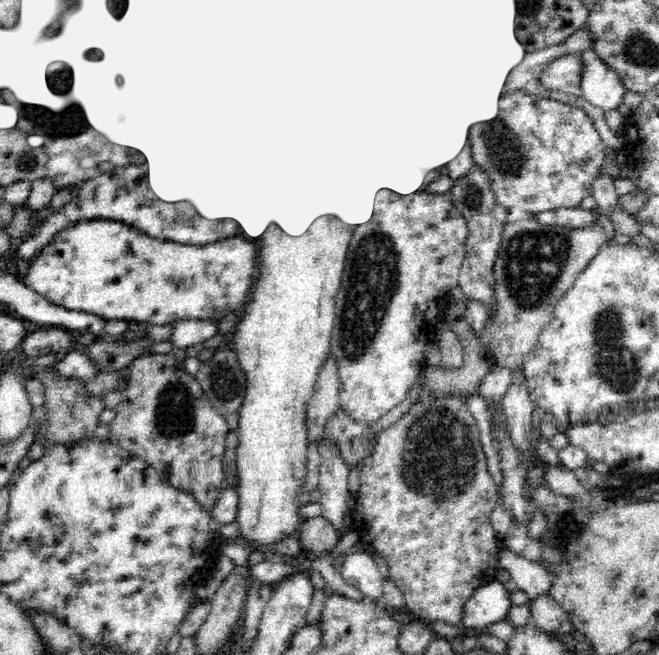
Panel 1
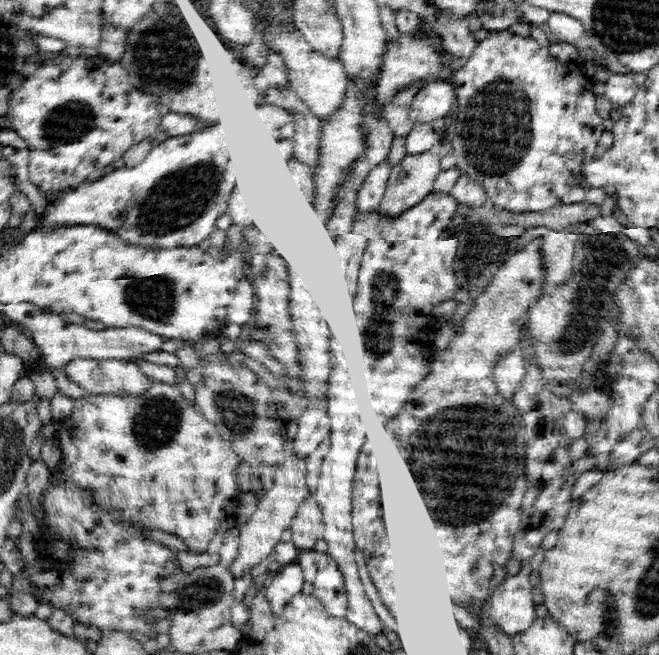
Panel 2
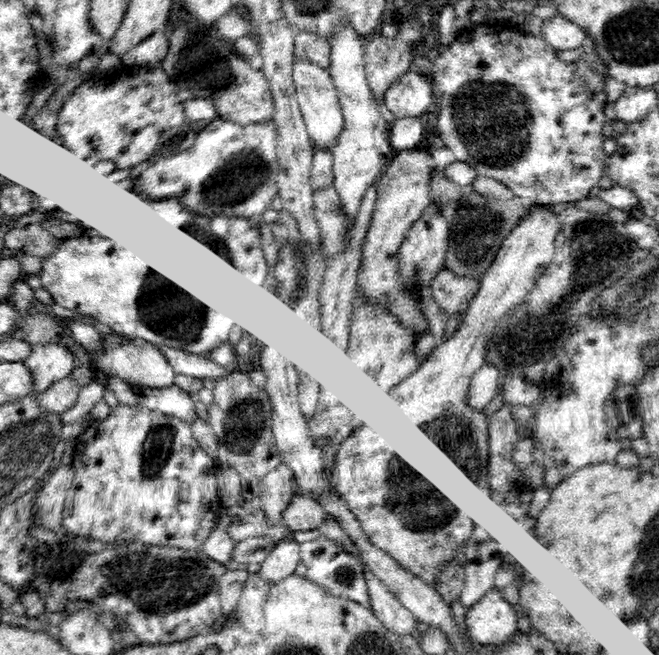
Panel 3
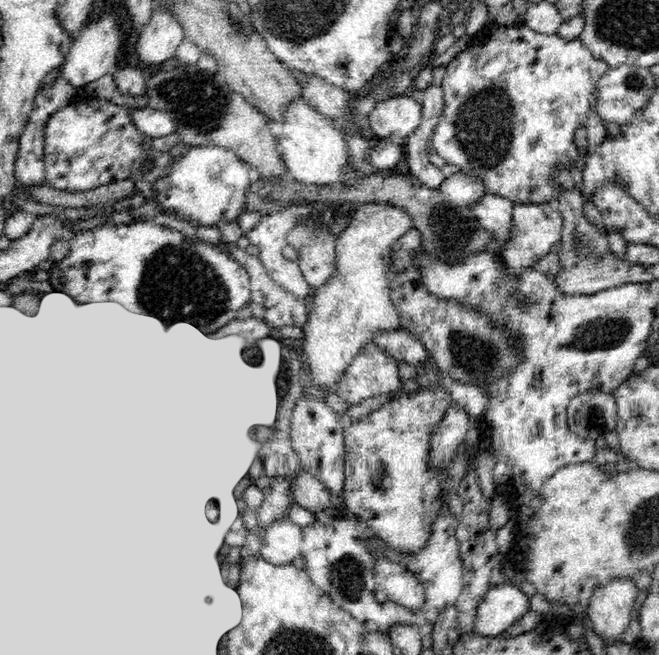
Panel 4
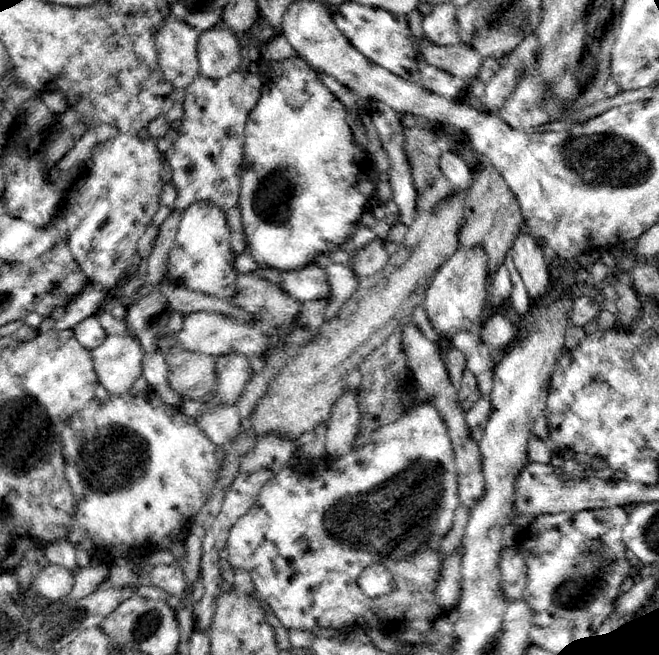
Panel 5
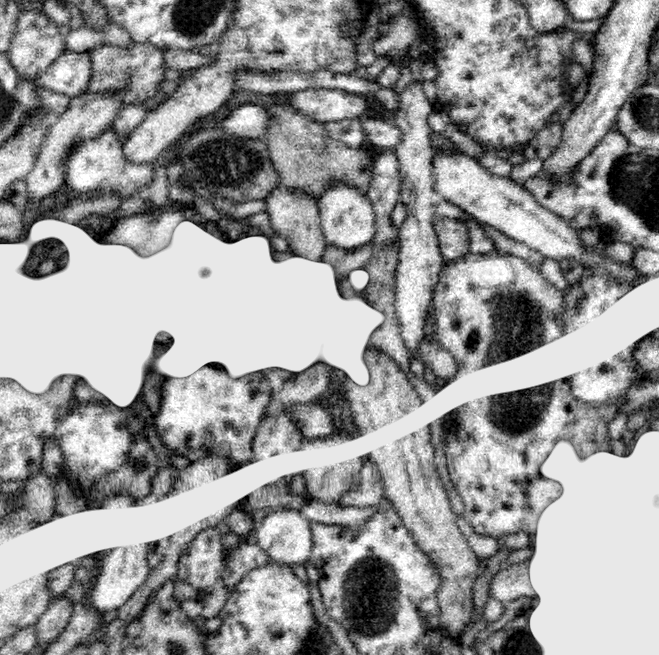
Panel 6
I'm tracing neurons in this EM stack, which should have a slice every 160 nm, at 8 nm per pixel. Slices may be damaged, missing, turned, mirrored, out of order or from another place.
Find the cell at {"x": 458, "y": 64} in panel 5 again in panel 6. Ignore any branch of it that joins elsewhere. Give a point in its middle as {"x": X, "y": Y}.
{"x": 86, "y": 116}

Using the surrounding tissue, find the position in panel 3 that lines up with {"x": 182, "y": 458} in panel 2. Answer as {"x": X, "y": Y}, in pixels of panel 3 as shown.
{"x": 182, "y": 462}

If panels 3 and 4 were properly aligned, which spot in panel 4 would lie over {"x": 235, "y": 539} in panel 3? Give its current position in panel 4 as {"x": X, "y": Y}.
{"x": 244, "y": 521}

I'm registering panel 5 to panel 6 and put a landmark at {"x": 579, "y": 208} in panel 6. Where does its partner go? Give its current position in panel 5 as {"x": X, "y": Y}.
{"x": 532, "y": 521}

